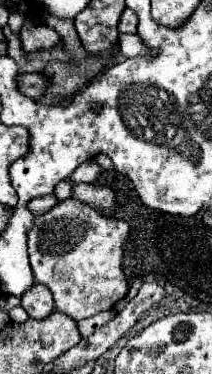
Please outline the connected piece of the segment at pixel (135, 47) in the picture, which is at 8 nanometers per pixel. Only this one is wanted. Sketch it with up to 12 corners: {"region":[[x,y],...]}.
{"region":[[121,34],[125,58],[149,56],[145,42],[135,34]]}

